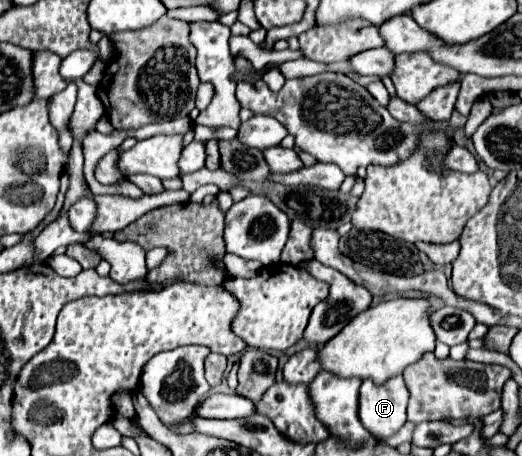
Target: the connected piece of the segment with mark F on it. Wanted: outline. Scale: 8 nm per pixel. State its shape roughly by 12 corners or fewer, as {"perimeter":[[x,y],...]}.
{"perimeter":[[402,376],[384,386],[364,380],[358,416],[376,438],[406,422]]}

